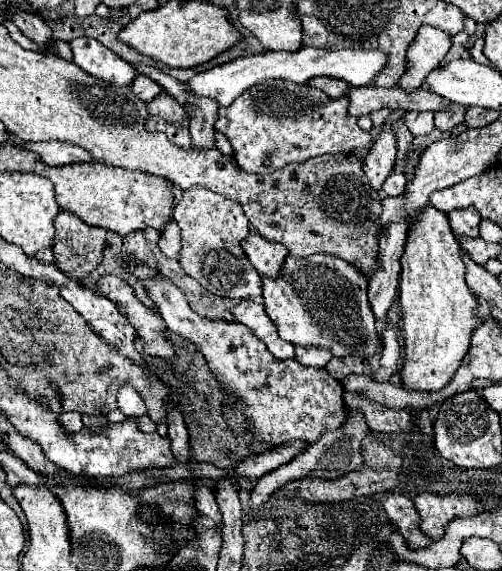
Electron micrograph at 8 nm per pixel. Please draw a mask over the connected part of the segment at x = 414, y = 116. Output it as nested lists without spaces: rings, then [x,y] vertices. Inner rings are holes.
[[[408,111],[404,115],[404,119],[406,119],[406,127],[416,137],[418,135],[428,135],[434,129],[434,113],[430,113],[430,111],[424,111],[424,113]]]

